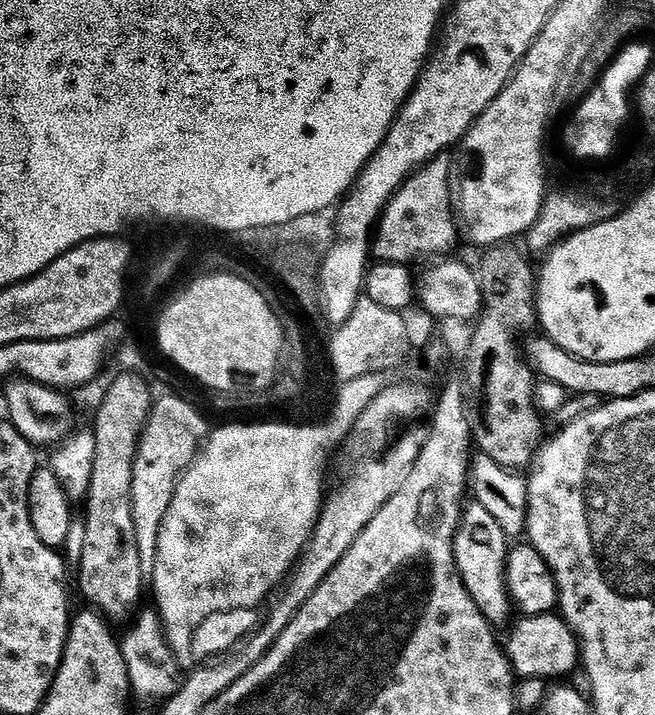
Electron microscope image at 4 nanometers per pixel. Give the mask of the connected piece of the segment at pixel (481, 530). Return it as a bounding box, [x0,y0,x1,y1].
[453,503,514,626]

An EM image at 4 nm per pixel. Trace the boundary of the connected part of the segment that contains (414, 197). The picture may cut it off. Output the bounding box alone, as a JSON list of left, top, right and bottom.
[370,171,458,265]

